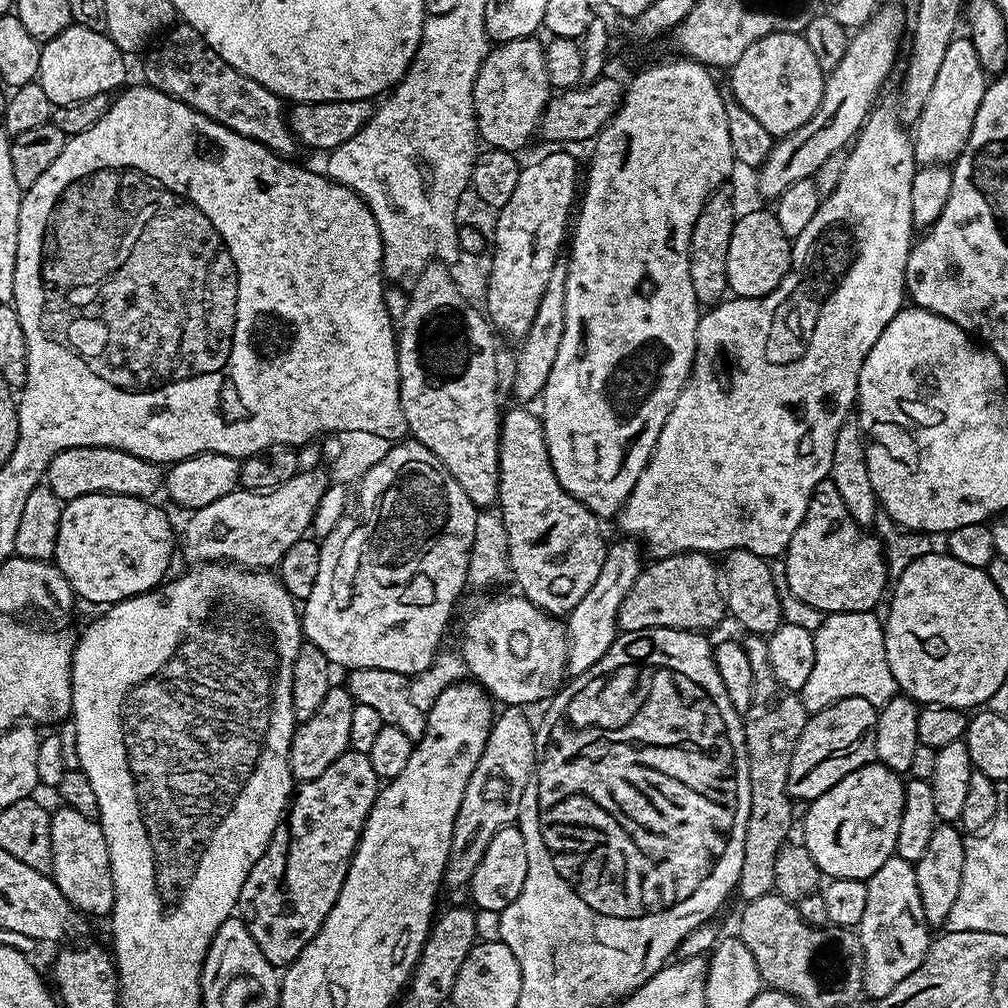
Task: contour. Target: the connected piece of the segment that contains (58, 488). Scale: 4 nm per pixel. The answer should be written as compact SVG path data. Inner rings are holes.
M78 446L70 450L62 450L48 464L46 487L55 494L61 502L74 498L82 498L86 494L110 494L111 496L139 496L152 498L156 491L162 488L162 468L152 460L143 460L134 454L126 454L126 450L114 450L106 446Z

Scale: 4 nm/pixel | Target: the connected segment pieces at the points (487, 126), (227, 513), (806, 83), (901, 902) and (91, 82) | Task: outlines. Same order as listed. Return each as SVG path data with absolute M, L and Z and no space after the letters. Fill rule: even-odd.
M536 38L522 40L506 40L497 43L482 62L474 82L474 110L476 111L476 130L481 141L484 140L489 149L500 149L513 154L528 144L528 139L537 135L540 119L546 110L548 101L552 99L554 89L550 82L550 74L546 72L544 44Z
M301 470L284 485L278 485L271 491L235 490L227 493L210 505L202 506L191 513L184 524L184 541L179 541L178 548L184 551L189 565L207 564L209 562L235 562L242 568L253 570L272 570L279 565L281 558L294 546L294 542L305 539L312 527L314 510L322 502L322 494L328 489L330 477L324 472L307 472Z
M779 32L770 34L766 38L758 38L758 42L754 42L754 46L749 46L746 54L742 54L742 58L738 58L738 62L732 65L730 75L732 75L730 83L734 98L742 102L745 110L761 126L766 126L766 130L770 130L773 138L798 130L798 126L802 126L813 116L822 102L826 79L822 66L818 66L818 58L814 58L810 45L799 32Z
M893 854L866 883L866 910L858 929L864 951L862 992L865 997L880 1000L890 994L902 978L910 978L910 974L918 970L928 953L930 925L922 910L913 861Z
M72 23L69 28L62 30L62 34L58 34L58 38L43 41L38 82L42 90L46 90L46 95L53 106L82 102L82 98L94 98L94 94L112 94L123 89L126 84L124 79L128 76L128 64L124 60L127 60L125 53L120 52L106 31L90 30L81 24Z

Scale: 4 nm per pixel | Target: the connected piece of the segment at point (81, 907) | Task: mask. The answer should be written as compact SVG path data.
M57 807L50 822L52 880L72 907L81 914L107 917L114 906L114 882L110 870L110 850L99 823L78 814L78 810Z

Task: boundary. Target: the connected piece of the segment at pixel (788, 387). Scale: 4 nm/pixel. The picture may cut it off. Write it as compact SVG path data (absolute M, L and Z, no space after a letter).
M873 107L868 113L868 119L857 132L854 147L847 153L848 161L842 170L842 182L838 182L830 195L821 199L818 214L814 214L814 219L807 224L806 230L802 230L802 234L794 238L792 265L778 287L765 296L725 298L701 315L696 331L692 375L689 376L682 394L678 394L678 402L674 402L674 410L670 410L670 418L666 418L662 434L658 434L656 449L652 452L646 470L642 470L630 498L618 513L620 528L624 531L621 533L639 541L647 555L649 552L649 557L677 556L683 552L727 554L736 548L750 550L750 554L765 558L783 557L790 538L794 538L794 530L798 530L798 526L802 526L802 518L806 518L808 503L818 482L829 479L834 458L834 442L838 438L842 422L849 419L851 412L848 411L853 411L862 362L866 362L866 354L870 354L874 342L878 342L878 334L886 330L886 326L906 304L906 262L914 243L910 186L914 182L918 165L916 157L912 155L913 137L902 123L897 109L880 107Z

